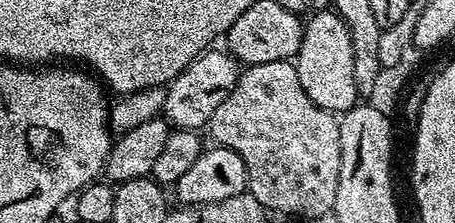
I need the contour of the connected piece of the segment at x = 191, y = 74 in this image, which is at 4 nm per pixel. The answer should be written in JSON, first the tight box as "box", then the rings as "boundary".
{"box":[161,50,240,132],"boundary":[[[225,50],[214,51],[203,52],[166,88],[161,115],[171,129],[183,128],[189,132],[205,129],[212,114],[216,114],[216,106],[220,106],[220,102],[224,102],[224,98],[228,98],[228,94],[236,86],[240,71],[238,61]]]}

